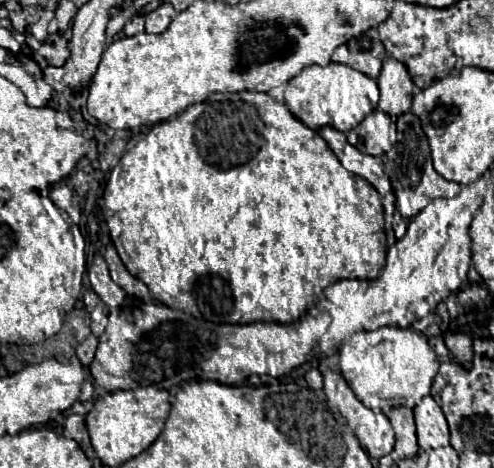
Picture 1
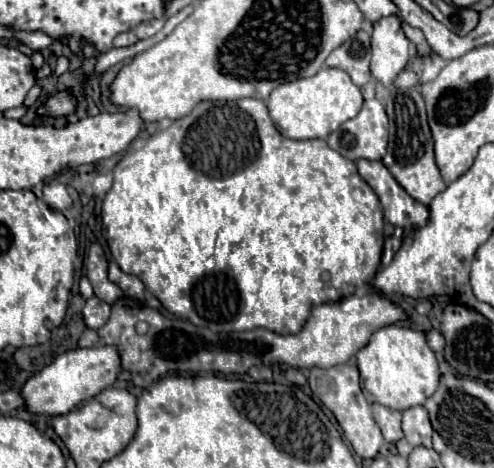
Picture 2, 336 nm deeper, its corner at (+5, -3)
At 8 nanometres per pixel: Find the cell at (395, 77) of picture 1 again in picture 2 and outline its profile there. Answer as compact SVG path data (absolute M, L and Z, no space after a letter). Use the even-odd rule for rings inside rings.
M384 17L374 23L372 31L372 77L390 87L404 71L410 59L410 41L406 39L398 17Z

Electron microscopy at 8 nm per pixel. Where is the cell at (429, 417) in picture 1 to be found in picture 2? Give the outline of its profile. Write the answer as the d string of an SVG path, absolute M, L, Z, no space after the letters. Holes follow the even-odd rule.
M410 407L404 411L402 431L410 445L432 447L432 425L424 407Z

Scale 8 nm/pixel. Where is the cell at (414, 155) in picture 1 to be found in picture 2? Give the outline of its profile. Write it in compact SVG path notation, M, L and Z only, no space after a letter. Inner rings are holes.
M392 87L380 93L380 101L384 103L388 119L390 119L390 143L388 143L388 153L384 155L382 163L388 167L394 179L406 189L406 193L412 199L428 205L440 191L444 191L446 183L442 181L440 171L434 163L434 145L432 145L432 135L426 121L424 99L414 89Z

